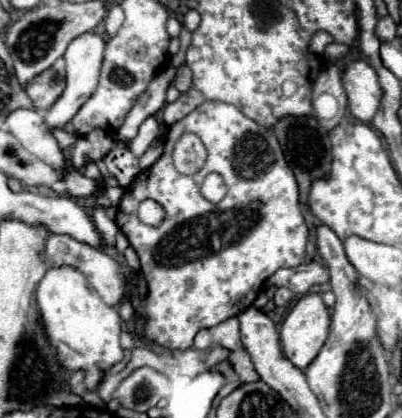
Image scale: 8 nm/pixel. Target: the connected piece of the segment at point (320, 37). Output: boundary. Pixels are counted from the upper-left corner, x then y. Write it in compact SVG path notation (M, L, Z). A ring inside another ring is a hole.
M318 31L314 34L309 49L313 53L322 54L328 44L333 42L333 38L325 31Z

